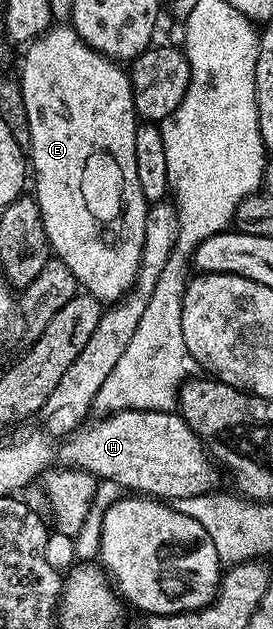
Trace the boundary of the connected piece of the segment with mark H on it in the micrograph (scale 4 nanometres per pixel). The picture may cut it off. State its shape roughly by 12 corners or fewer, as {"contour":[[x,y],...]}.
{"contour":[[120,411],[60,441],[62,465],[172,502],[218,469],[176,411]]}

